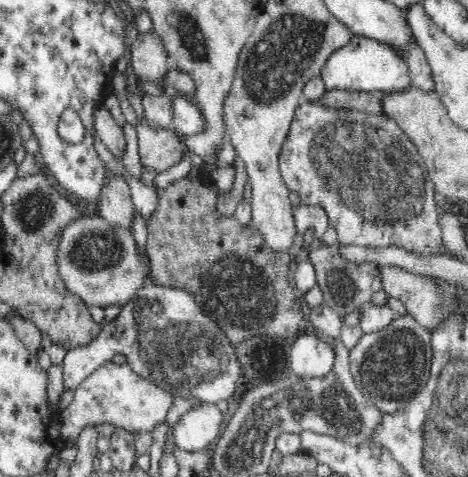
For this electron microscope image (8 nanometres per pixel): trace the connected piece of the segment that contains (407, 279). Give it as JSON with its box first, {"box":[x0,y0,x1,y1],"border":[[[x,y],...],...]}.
{"box":[382,267,447,330],"border":[[[402,267],[382,269],[382,288],[389,296],[401,300],[416,322],[432,330],[432,322],[438,323],[447,308],[437,308],[435,279],[416,275]]]}

